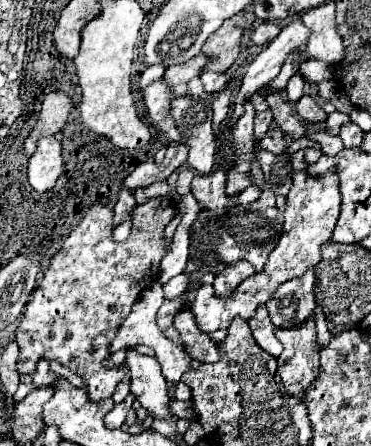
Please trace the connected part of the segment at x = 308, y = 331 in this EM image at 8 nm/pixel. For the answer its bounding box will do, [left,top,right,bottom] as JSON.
[276,318,320,398]

